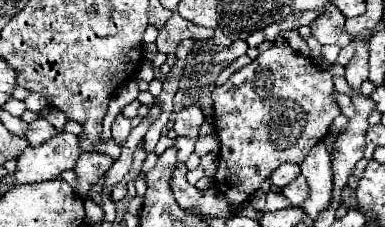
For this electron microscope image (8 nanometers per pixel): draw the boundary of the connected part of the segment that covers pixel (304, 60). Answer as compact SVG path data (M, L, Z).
M275 42L273 48L261 52L249 66L235 72L225 84L213 90L213 124L221 138L219 166L215 174L215 188L229 200L229 204L243 204L255 190L261 190L271 172L285 164L301 164L315 142L329 134L331 122L341 114L333 102L333 78L329 72L321 72L315 62L303 54L291 50L285 42Z

